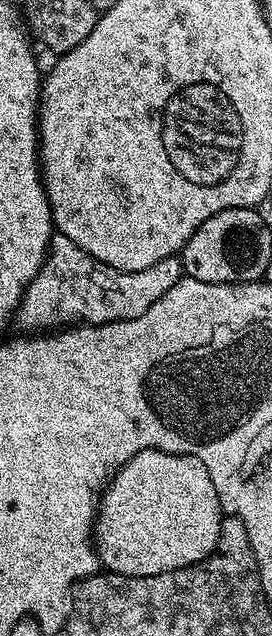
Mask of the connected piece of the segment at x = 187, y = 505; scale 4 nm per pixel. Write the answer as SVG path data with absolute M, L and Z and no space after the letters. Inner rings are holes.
M141 451L140 453L136 453L136 457L132 457L123 467L119 467L113 478L107 482L100 496L92 538L98 560L107 572L115 575L127 575L128 577L152 577L160 573L184 569L188 565L196 565L200 561L207 559L214 552L218 544L220 525L222 524L223 518L224 505L218 499L214 478L208 473L204 461L200 461L194 455L173 455L167 451Z

